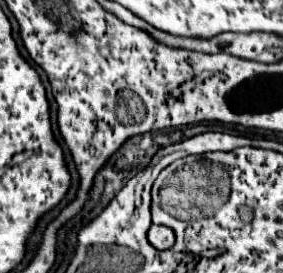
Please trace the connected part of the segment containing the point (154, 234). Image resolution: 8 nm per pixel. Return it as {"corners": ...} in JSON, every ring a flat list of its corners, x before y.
{"corners":[[152,226,152,228,148,230,148,240,150,240,150,244,152,244,154,248,158,248,158,250,168,250,168,248,174,246,176,236,174,236,172,228,168,228,168,226]]}

